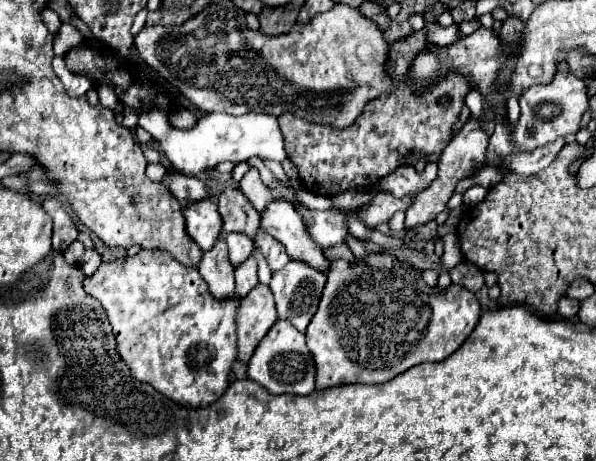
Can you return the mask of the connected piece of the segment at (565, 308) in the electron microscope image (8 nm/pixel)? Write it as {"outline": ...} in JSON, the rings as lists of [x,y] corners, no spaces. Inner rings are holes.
{"outline":[[[562,297],[558,303],[558,313],[564,317],[574,317],[578,315],[580,309],[580,301],[578,299],[570,299],[570,297]]]}

